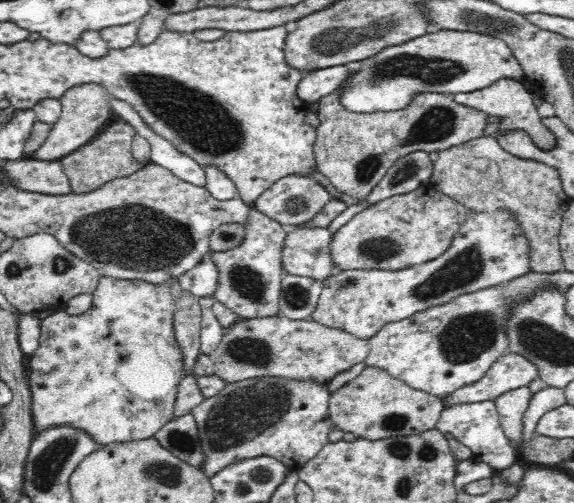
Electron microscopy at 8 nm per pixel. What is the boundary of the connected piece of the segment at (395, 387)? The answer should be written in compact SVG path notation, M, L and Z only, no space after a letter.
M362 365L357 378L330 392L328 413L333 426L357 437L383 440L396 436L413 436L433 430L444 409L443 399L411 388L381 368Z

